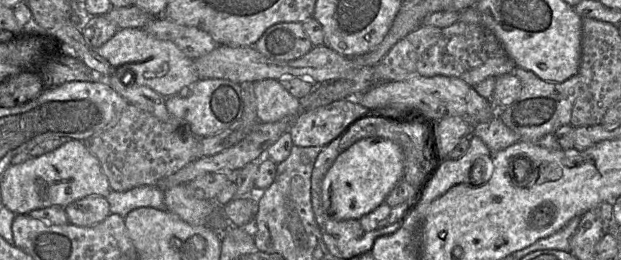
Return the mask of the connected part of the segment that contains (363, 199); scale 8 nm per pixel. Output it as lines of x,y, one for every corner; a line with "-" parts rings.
381,137
361,139
340,153
322,183
322,202
335,219
360,219
381,205
404,176
404,155
394,141

